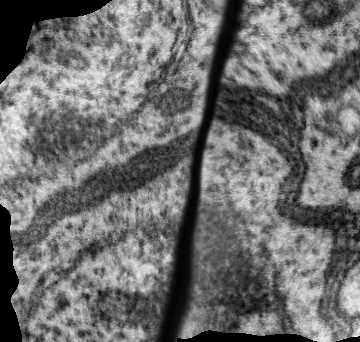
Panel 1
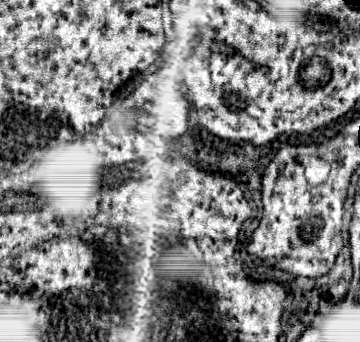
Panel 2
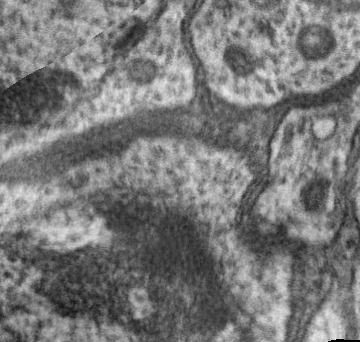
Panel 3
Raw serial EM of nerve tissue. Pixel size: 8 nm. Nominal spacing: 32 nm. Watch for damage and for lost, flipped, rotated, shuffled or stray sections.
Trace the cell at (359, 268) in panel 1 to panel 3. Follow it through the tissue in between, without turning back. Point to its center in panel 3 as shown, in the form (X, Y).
(329, 330)

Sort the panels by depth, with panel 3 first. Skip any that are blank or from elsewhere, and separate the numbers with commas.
3, 2, 1

